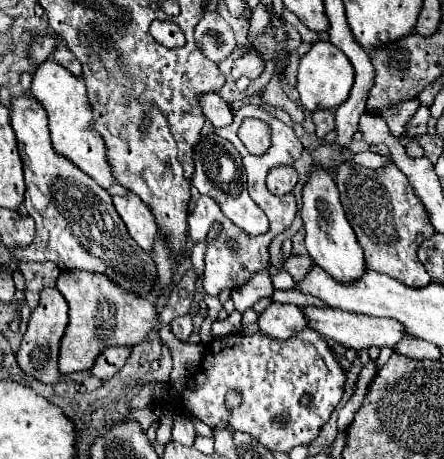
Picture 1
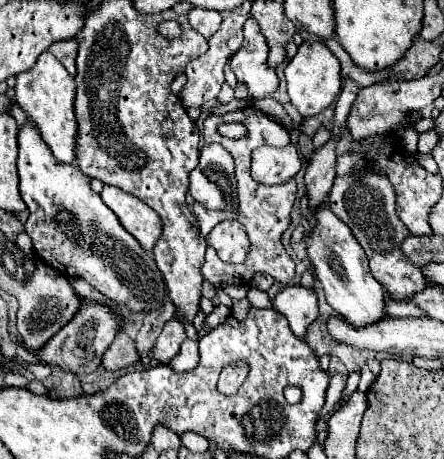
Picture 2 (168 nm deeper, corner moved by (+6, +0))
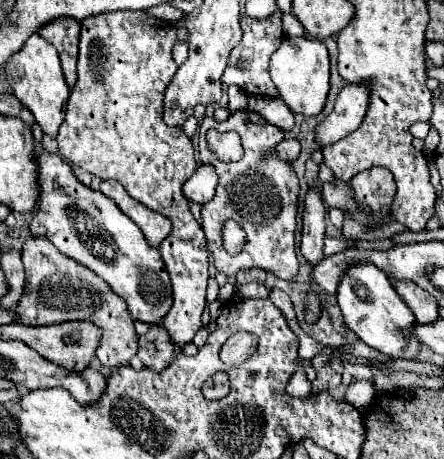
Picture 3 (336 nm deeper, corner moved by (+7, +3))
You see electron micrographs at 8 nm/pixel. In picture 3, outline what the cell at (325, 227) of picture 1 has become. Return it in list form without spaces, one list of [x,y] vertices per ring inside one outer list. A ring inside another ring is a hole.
[[[370,262],[350,266],[338,284],[336,298],[346,326],[372,350],[394,360],[418,358],[422,346],[420,342],[416,342],[416,338],[412,338],[412,326],[416,326],[416,318],[408,310],[400,294],[390,286],[390,280],[382,270],[378,270]]]

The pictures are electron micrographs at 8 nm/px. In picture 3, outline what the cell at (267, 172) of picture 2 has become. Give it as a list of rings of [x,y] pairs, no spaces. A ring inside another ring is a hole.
[[[292,138],[292,140],[282,140],[282,142],[276,146],[276,154],[278,154],[278,158],[290,162],[290,160],[298,158],[298,154],[300,154],[300,142],[294,140],[294,138]]]

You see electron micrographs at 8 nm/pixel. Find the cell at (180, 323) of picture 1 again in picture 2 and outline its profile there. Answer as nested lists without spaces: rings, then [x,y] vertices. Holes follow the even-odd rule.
[[[177,317],[169,319],[165,323],[165,327],[163,327],[163,331],[161,331],[155,347],[151,349],[149,357],[155,359],[155,361],[159,361],[159,363],[169,363],[179,353],[179,347],[185,341],[185,337],[187,335],[185,335],[183,323]]]

